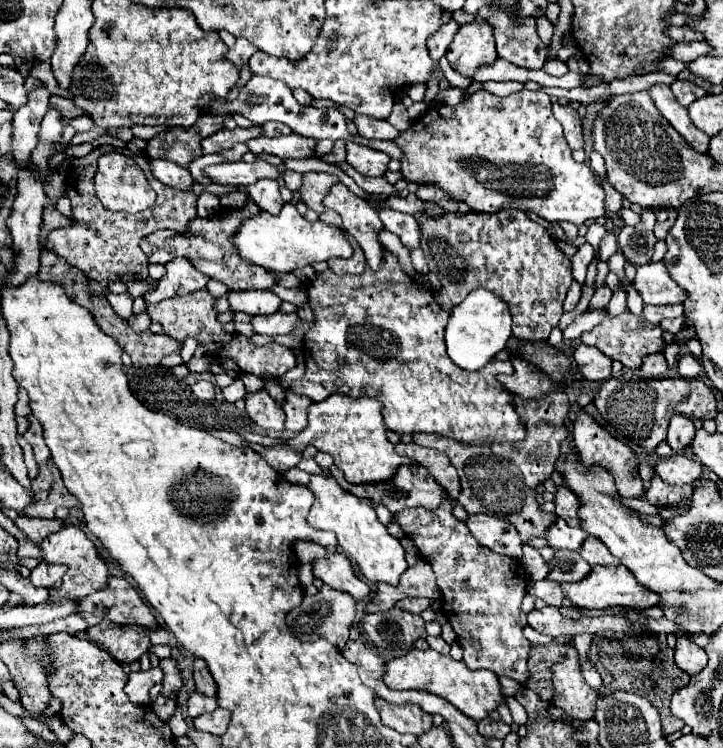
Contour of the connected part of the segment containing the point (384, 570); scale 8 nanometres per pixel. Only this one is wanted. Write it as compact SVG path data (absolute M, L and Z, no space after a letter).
M313 474L311 482L307 484L309 490L315 494L313 508L309 510L309 526L317 530L331 530L337 534L341 550L351 556L367 580L371 582L387 582L397 584L401 574L407 570L405 552L397 538L393 538L387 528L377 520L373 504L367 498L357 498L345 492L331 476Z

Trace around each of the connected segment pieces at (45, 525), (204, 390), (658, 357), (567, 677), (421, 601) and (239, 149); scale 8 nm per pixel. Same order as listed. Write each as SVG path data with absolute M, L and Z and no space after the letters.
M23 514L15 520L15 524L17 524L35 544L39 544L49 532L57 532L57 530L61 530L61 526L65 526L65 522L59 520L59 518L45 520L45 518L29 518L29 516L23 516Z
M201 380L201 382L197 382L197 384L193 386L193 392L195 392L195 396L201 398L201 400L213 400L213 398L217 396L219 388L217 388L213 382Z
M661 352L653 354L653 356L645 356L643 364L641 364L641 374L645 378L661 378L667 372L667 362L665 356Z
M569 646L565 660L551 668L553 674L553 700L551 704L561 708L573 718L591 720L595 712L597 692L585 684L577 666L577 650Z
M403 598L397 602L397 608L413 612L413 614L421 614L429 606L431 606L431 600L425 600L425 598Z
M235 144L233 148L229 148L229 150L221 152L221 156L223 156L227 162L237 162L237 160L241 160L241 158L243 158L243 154L245 154L247 150L249 150L249 148L247 148L245 144Z

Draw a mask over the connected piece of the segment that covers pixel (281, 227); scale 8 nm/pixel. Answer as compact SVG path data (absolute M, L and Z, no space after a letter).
M285 204L281 212L275 216L265 210L249 216L233 232L231 242L243 260L249 260L251 264L259 264L267 270L277 270L277 272L291 272L305 264L329 260L333 256L349 258L353 254L349 240L341 234L339 228L323 224L319 220L317 222L305 220L293 204Z

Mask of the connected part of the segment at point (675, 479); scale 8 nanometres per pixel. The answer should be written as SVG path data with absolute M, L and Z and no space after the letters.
M673 454L669 458L659 460L655 470L667 484L683 486L683 484L693 484L695 480L699 480L701 472L703 472L703 466L689 456Z

